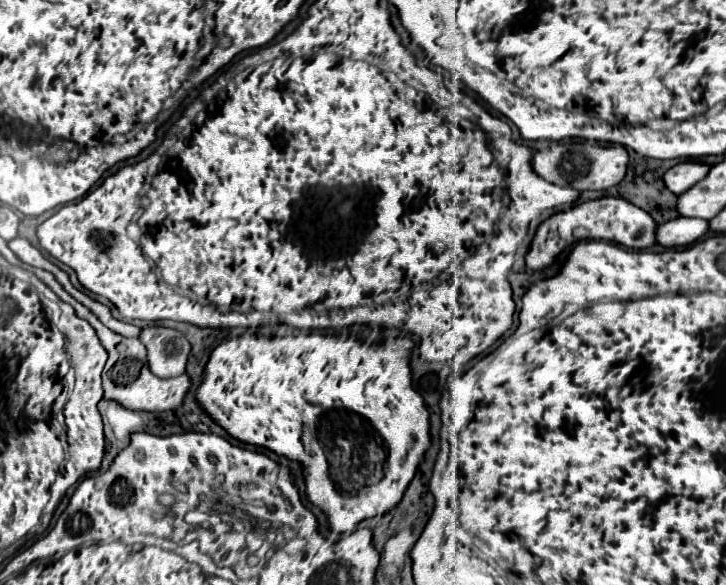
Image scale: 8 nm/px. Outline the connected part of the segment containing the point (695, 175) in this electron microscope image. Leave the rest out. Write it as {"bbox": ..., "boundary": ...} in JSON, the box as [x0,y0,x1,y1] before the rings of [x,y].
{"bbox":[664,160,710,196],"boundary":[[[694,160],[680,162],[666,172],[664,182],[668,190],[680,196],[688,188],[692,188],[696,182],[700,182],[708,174],[708,170],[710,170],[710,164],[704,164],[704,162],[694,162]]]}

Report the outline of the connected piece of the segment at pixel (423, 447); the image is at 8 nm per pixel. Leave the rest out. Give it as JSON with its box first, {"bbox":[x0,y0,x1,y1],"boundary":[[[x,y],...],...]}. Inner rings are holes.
{"bbox":[196,334,430,532],"boundary":[[[298,334],[286,338],[240,336],[234,340],[226,340],[212,350],[210,360],[206,364],[204,380],[196,390],[196,400],[230,436],[246,444],[270,448],[286,458],[302,462],[306,468],[308,498],[314,504],[322,506],[322,510],[328,514],[328,522],[334,532],[352,532],[352,528],[356,528],[364,518],[384,514],[402,500],[408,482],[414,478],[422,456],[430,446],[428,410],[424,406],[422,396],[412,388],[410,382],[410,350],[412,340],[408,338],[394,338],[378,346],[370,346],[354,338],[322,334]],[[304,424],[308,424],[308,430],[314,438],[314,442],[310,442],[310,450],[302,440]],[[340,438],[352,442],[352,462],[354,458],[362,458],[362,442],[380,442],[378,446],[386,450],[382,480],[370,486],[362,486],[354,494],[340,494],[330,478],[330,464],[334,464],[330,462],[330,458],[342,460],[342,452],[334,444]]]}

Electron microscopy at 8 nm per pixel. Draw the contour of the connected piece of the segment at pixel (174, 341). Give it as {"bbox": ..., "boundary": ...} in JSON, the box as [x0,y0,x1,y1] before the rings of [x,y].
{"bbox":[140,326,190,378],"boundary":[[[152,326],[140,334],[142,344],[148,348],[148,364],[158,378],[174,378],[186,372],[190,342],[172,328]]]}

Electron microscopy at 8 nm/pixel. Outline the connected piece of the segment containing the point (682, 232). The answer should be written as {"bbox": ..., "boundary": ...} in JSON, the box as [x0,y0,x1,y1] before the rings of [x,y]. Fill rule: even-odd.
{"bbox":[658,218,710,246],"boundary":[[[676,218],[658,228],[658,244],[662,246],[688,246],[706,236],[710,230],[704,218]]]}

